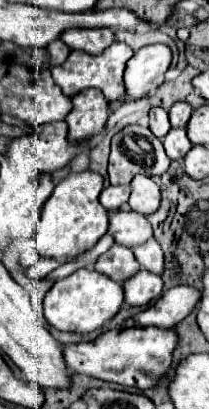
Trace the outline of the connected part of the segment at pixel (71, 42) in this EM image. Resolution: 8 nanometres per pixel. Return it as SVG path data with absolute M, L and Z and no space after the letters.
M69 29L61 35L61 41L71 49L101 55L115 41L115 35L111 29Z

